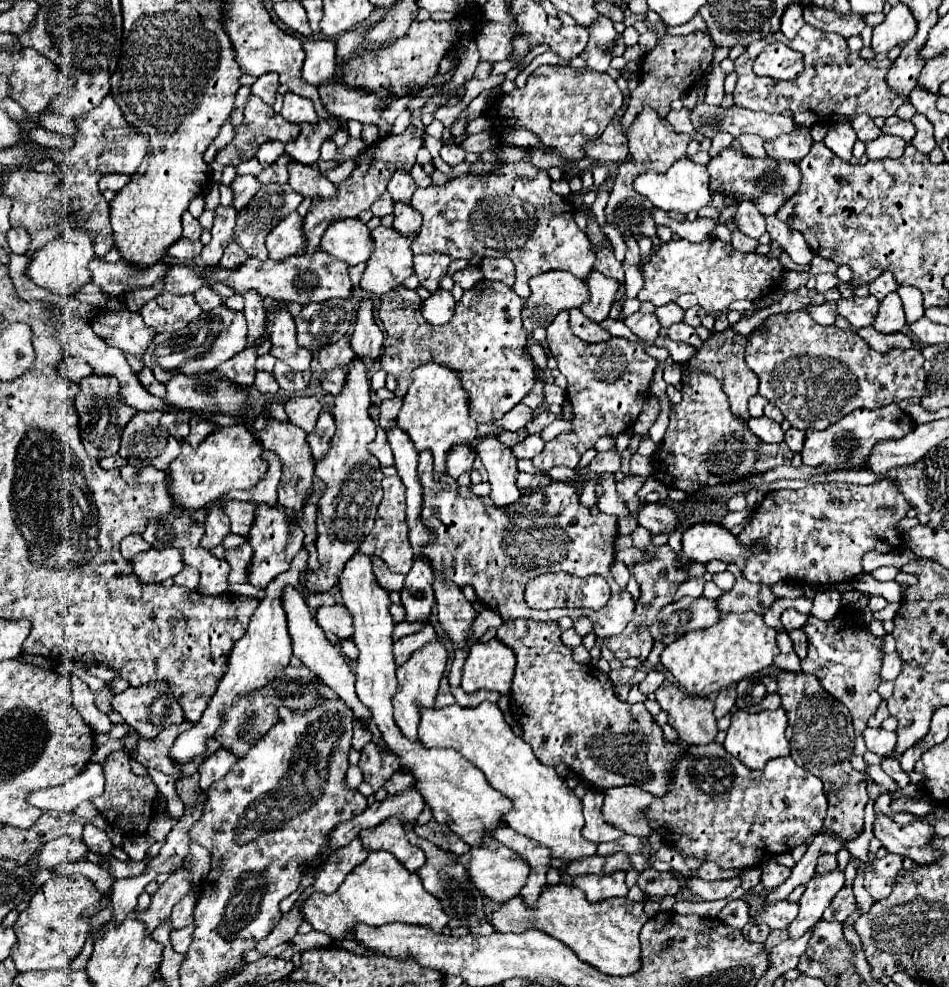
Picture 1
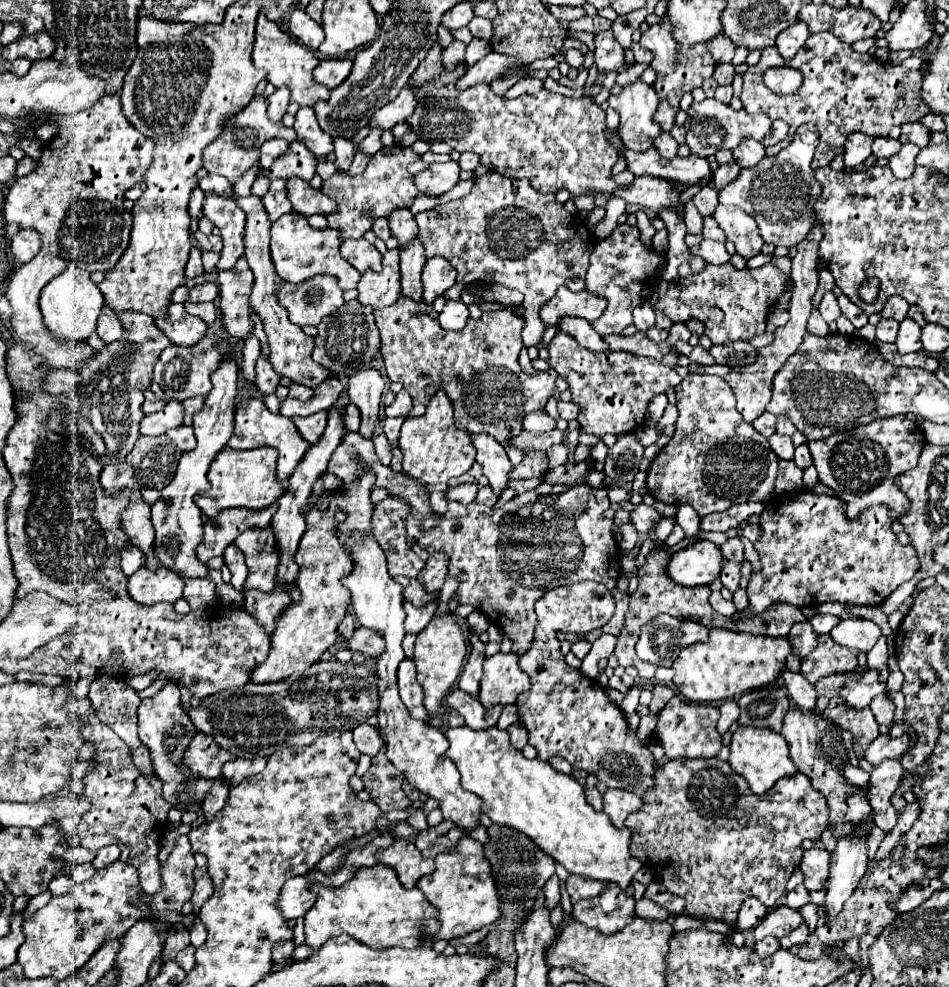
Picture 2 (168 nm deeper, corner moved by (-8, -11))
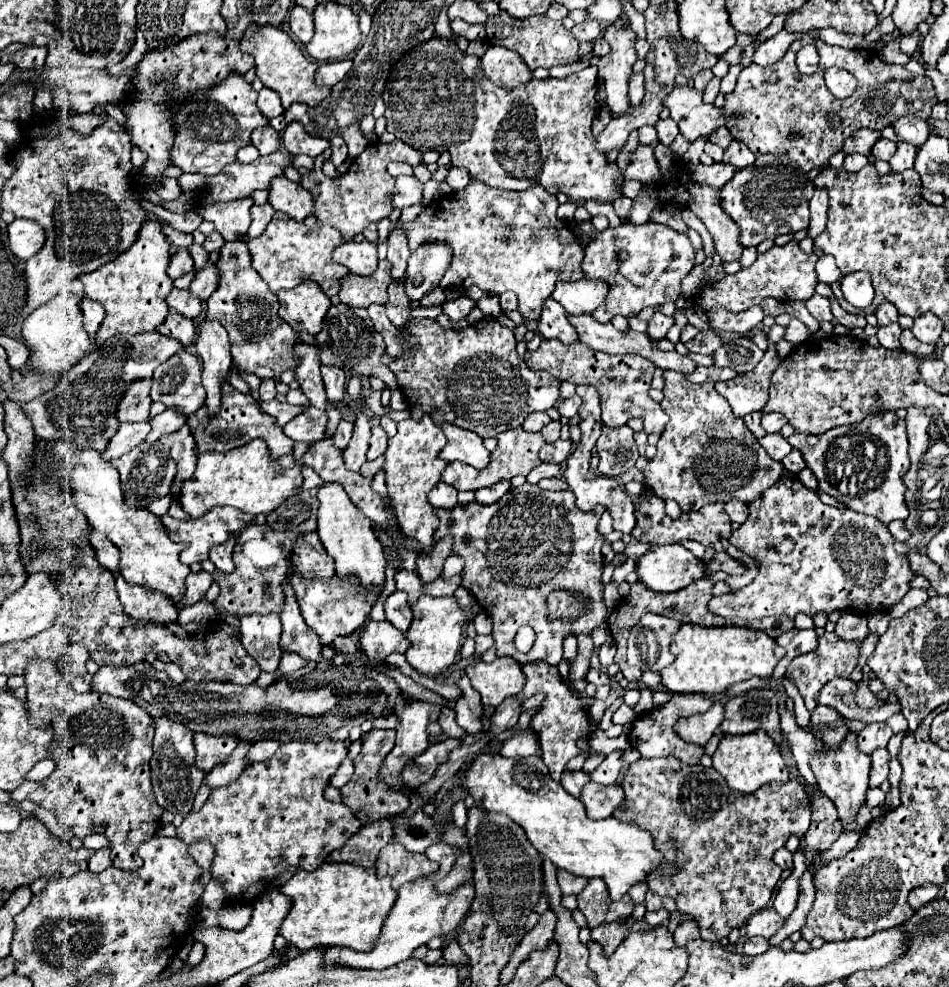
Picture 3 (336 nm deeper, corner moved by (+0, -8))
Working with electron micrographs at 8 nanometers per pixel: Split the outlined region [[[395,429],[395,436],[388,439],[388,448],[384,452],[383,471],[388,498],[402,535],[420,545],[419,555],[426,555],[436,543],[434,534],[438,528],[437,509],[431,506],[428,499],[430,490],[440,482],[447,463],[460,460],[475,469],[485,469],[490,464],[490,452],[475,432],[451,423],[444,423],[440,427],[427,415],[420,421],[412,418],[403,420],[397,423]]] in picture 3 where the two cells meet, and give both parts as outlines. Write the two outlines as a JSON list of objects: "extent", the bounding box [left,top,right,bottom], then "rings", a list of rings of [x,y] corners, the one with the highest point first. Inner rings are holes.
[{"extent":[383,415,447,555],"rings":[[[427,415],[420,421],[412,420],[412,418],[403,420],[397,423],[395,429],[395,436],[388,439],[388,448],[384,452],[383,471],[385,471],[388,498],[393,505],[398,529],[402,535],[420,545],[419,555],[426,555],[436,543],[434,534],[438,528],[437,509],[429,503],[428,494],[440,482],[440,476],[447,467],[447,462],[438,455],[447,439],[440,426],[435,425]]]},{"extent":[439,423,490,469],"rings":[[[444,423],[440,428],[447,442],[439,452],[439,458],[447,463],[460,460],[475,469],[485,469],[490,464],[490,452],[475,432],[451,423]]]}]

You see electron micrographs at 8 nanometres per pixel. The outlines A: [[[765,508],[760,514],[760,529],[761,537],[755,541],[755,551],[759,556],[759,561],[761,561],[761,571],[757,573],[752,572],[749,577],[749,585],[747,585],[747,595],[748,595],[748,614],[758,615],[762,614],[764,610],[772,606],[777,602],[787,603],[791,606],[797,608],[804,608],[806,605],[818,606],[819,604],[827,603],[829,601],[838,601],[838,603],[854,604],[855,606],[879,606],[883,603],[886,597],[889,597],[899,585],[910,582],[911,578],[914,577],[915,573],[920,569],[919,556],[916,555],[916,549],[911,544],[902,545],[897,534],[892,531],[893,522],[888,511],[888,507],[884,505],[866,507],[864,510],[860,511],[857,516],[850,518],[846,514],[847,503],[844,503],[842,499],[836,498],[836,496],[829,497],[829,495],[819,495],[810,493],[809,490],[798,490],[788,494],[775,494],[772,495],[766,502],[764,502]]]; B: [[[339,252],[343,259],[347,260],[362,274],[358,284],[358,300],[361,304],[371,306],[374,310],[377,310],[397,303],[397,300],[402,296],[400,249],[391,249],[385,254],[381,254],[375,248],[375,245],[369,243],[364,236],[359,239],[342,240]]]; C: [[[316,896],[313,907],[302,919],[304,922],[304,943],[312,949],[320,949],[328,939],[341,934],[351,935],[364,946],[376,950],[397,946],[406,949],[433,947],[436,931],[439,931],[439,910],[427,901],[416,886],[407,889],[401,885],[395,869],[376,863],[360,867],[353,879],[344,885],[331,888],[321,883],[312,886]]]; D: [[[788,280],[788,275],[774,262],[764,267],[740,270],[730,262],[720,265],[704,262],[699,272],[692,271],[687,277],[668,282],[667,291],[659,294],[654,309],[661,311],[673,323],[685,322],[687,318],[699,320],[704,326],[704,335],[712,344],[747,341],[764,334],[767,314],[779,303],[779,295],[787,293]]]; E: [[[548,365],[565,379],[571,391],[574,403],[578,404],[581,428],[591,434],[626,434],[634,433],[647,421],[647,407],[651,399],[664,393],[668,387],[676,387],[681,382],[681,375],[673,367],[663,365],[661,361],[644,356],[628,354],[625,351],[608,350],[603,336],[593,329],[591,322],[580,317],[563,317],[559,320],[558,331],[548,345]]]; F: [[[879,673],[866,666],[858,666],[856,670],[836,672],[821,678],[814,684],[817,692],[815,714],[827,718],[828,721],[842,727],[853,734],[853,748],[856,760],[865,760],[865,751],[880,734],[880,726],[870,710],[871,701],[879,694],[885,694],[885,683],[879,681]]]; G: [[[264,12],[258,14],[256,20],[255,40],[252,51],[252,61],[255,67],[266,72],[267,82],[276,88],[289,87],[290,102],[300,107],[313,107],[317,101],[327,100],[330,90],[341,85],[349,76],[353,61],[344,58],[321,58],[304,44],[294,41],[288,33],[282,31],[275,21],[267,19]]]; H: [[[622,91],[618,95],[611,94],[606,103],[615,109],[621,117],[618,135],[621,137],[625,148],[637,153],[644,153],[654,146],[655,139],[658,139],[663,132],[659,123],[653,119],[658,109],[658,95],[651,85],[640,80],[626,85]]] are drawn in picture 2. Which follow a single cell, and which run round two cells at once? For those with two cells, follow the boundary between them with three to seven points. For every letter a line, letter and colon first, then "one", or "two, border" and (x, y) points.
A: one
B: two, border (382, 254), (380, 271), (367, 269), (361, 273)
C: one
D: one
E: two, border (558, 330), (568, 333), (581, 346), (593, 352), (608, 350)
F: two, border (868, 670), (858, 678), (850, 678), (839, 693), (855, 709), (869, 706)
G: two, border (321, 58), (311, 73), (317, 82), (329, 90)
H: one

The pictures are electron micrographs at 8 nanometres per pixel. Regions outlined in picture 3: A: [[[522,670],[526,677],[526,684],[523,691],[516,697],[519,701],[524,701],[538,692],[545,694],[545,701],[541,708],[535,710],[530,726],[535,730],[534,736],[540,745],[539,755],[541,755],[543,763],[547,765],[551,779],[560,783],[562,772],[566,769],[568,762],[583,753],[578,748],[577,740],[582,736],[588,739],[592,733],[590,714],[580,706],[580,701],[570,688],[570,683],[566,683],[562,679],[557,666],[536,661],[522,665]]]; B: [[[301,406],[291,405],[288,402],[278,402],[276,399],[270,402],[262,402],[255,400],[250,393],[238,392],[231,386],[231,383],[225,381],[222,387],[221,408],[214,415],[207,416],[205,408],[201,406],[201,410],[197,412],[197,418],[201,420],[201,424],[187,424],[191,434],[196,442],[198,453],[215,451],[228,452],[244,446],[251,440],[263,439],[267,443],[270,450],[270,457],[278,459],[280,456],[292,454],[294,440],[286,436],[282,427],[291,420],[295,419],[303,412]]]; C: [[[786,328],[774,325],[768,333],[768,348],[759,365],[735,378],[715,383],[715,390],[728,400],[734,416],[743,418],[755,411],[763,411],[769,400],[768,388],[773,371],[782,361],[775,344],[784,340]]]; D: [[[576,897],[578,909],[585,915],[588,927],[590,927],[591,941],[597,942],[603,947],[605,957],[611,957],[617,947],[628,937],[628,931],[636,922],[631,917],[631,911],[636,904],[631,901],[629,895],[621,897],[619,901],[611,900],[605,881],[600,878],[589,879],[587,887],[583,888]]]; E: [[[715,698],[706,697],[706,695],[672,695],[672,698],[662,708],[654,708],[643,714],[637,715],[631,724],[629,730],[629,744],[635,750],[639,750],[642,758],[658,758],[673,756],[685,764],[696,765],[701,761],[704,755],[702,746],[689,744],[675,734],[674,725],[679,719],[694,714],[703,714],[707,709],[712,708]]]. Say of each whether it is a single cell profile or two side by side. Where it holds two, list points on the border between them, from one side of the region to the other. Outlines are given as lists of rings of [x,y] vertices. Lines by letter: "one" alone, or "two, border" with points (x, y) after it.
A: one
B: two, border (258, 402), (260, 411), (269, 415), (281, 427)
C: one
D: two, border (630, 917), (623, 921), (604, 922), (590, 927)
E: one

